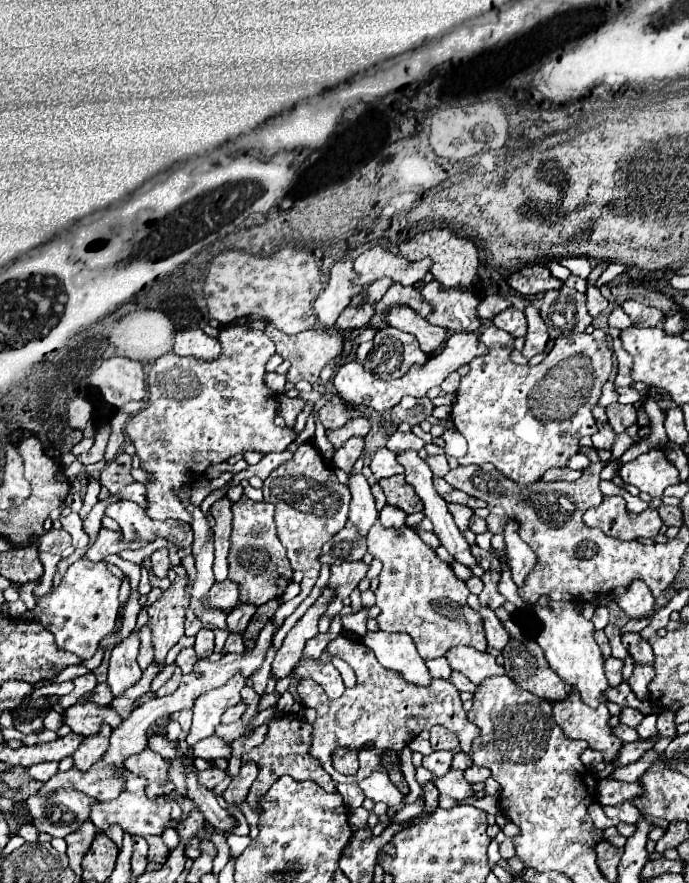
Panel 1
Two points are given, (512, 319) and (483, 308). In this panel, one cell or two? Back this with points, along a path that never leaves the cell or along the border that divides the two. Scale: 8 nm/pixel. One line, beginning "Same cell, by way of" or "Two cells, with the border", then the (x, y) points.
Two cells, with the border (492, 323), (492, 319), (498, 313), (502, 313), (502, 311), (511, 306)

